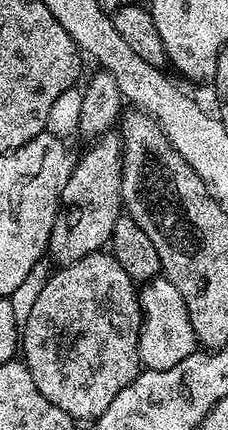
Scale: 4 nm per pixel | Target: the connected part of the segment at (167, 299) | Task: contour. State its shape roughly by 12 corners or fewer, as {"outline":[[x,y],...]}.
{"outline":[[165,277],[138,292],[139,351],[168,371],[197,349],[181,293]]}

